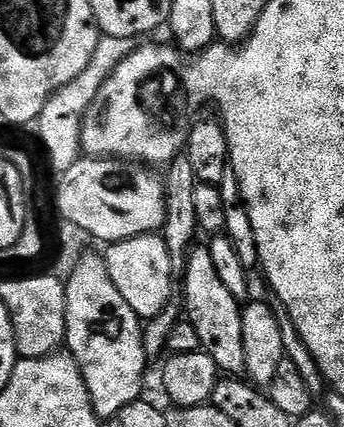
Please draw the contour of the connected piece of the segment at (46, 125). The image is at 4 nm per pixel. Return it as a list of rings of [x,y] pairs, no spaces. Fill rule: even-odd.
[[[100,36],[97,51],[93,51],[93,59],[89,59],[89,67],[73,79],[73,83],[61,86],[45,103],[37,122],[39,128],[39,141],[56,169],[56,174],[62,175],[77,163],[81,156],[83,144],[81,143],[81,127],[83,126],[83,112],[93,103],[97,91],[109,79],[111,72],[131,54],[133,48],[132,38]]]

